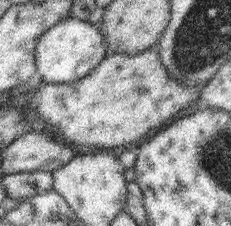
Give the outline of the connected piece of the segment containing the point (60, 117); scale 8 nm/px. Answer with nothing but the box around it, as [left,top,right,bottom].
[32,47,204,151]

